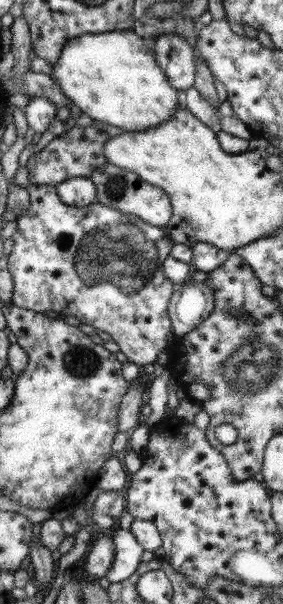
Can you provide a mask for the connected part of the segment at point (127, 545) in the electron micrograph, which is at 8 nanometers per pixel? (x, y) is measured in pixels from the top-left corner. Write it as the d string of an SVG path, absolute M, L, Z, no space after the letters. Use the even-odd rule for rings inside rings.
M116 528L110 537L114 546L115 555L106 573L106 580L110 583L126 580L141 563L143 549L138 545L130 530Z

